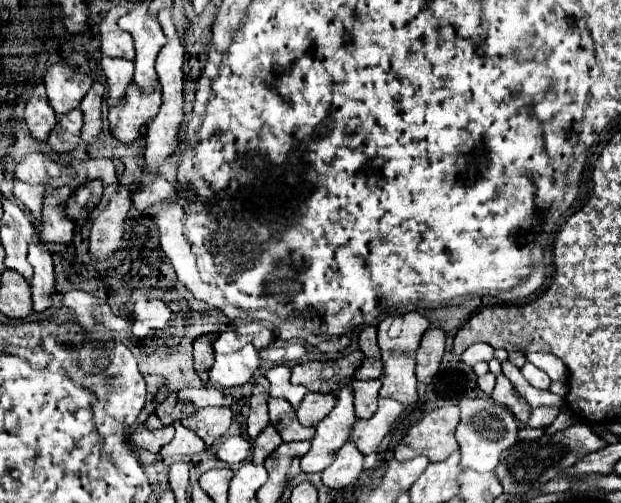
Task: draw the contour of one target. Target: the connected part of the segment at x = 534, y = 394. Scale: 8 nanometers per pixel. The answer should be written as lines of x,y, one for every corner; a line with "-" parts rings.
510,361
502,363
502,373
510,379
510,383
516,387
516,391
530,403
530,407
562,407
564,399
550,391
540,391
532,387
518,367
514,367

